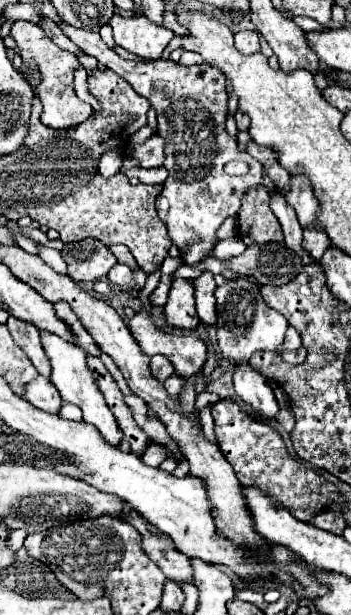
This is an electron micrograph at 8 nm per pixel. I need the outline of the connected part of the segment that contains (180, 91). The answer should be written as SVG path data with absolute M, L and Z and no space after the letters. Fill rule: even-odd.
M60 24L60 28L86 54L94 56L100 64L122 76L156 110L158 136L166 142L164 168L168 170L168 178L156 198L156 210L162 222L168 226L168 236L178 246L184 264L192 268L198 266L218 244L216 232L222 222L228 216L238 214L244 192L262 182L262 164L248 152L242 152L238 142L224 130L228 112L226 76L210 64L182 66L164 58L140 62L124 60L102 42L98 32L78 30L68 24ZM238 158L248 162L250 172L246 176L228 176L224 172L224 164Z

